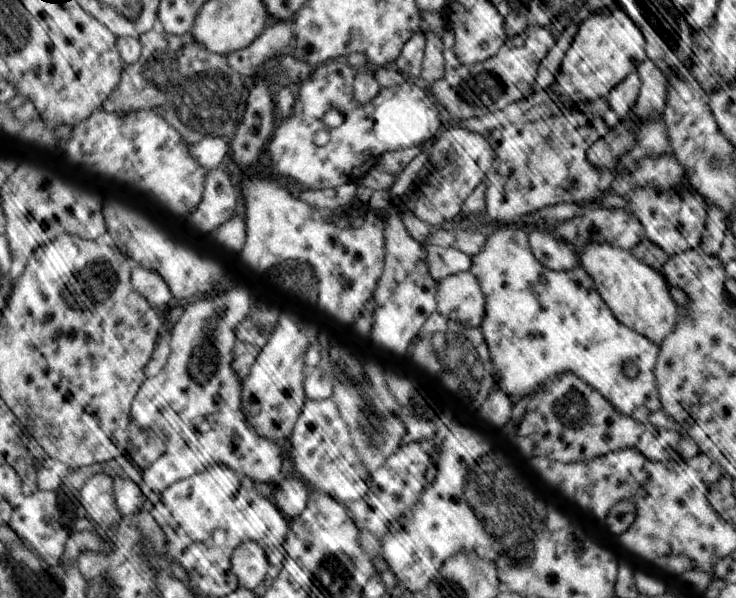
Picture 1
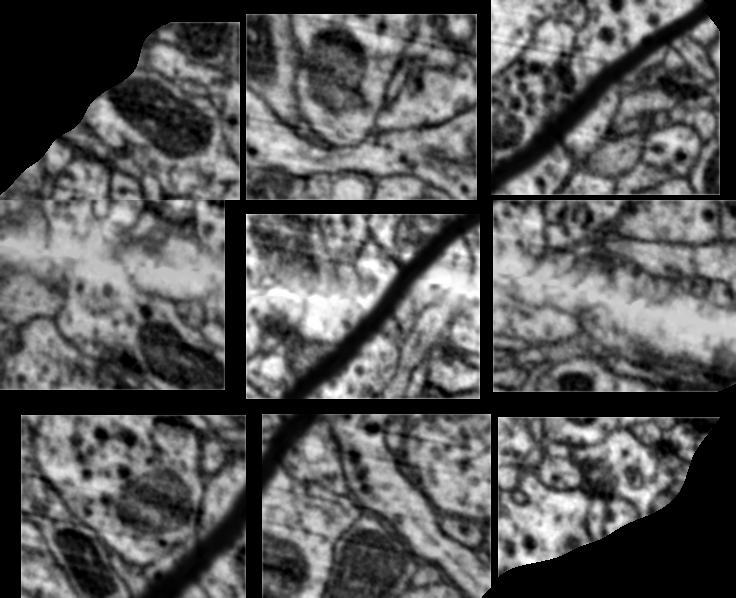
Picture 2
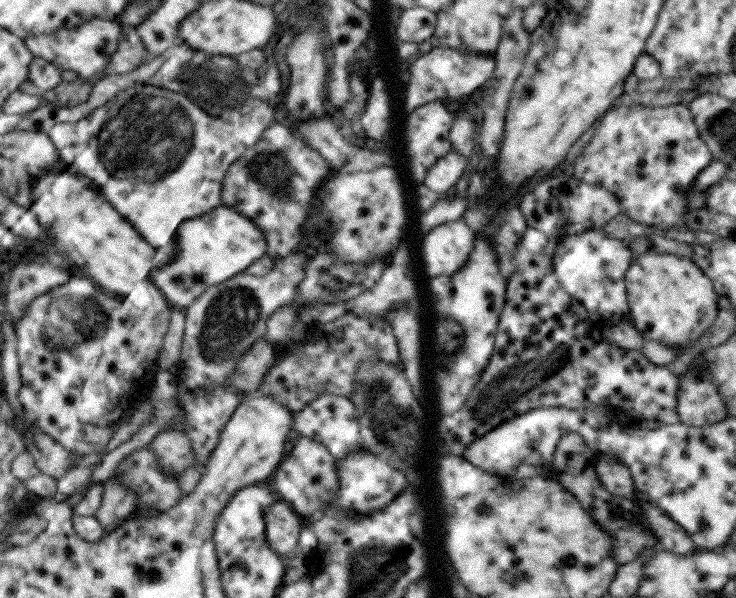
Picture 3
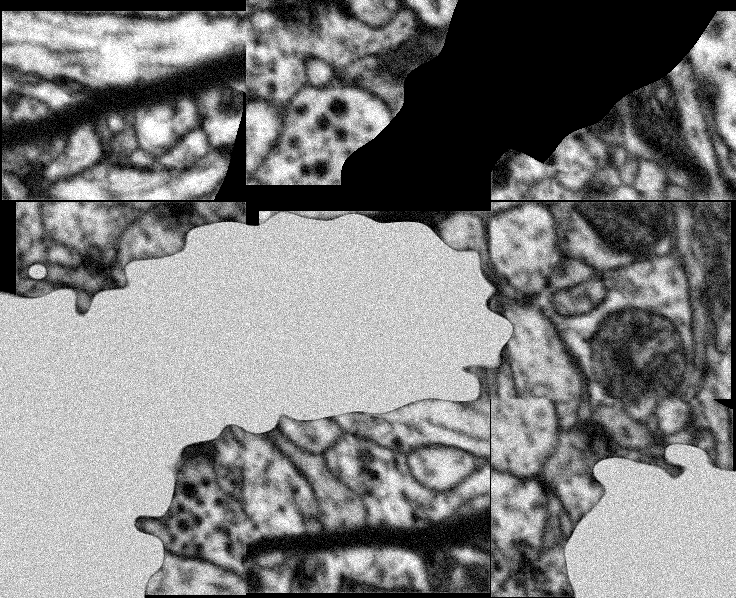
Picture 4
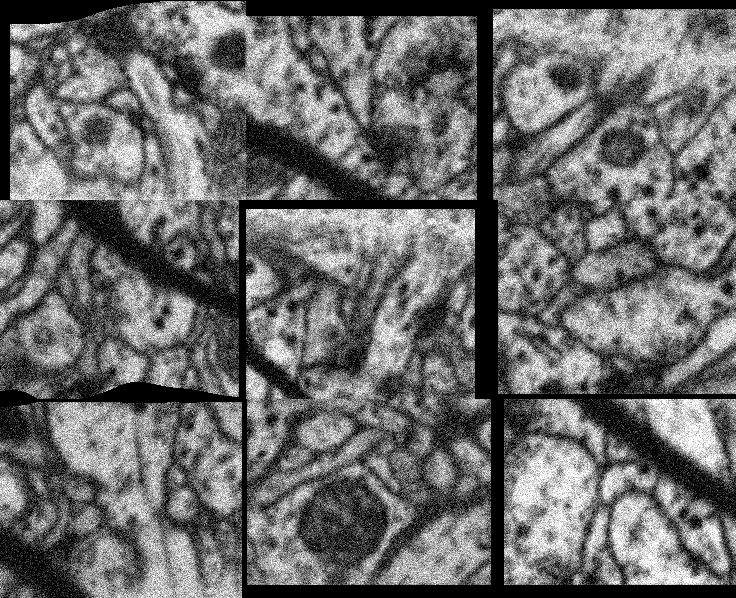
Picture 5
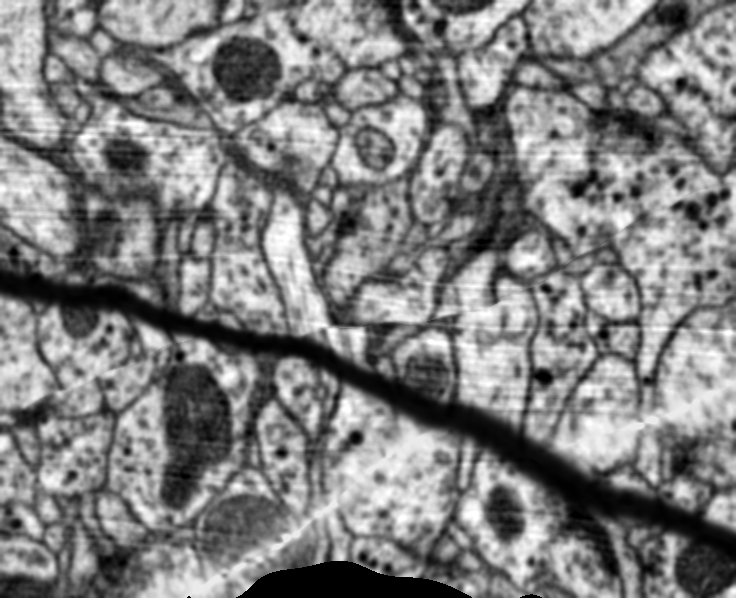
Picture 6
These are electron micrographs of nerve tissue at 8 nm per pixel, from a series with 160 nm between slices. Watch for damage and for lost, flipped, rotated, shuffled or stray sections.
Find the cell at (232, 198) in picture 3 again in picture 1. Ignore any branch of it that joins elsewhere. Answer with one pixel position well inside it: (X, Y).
(219, 206)

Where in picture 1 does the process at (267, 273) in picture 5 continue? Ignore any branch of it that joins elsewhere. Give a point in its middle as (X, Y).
(458, 298)

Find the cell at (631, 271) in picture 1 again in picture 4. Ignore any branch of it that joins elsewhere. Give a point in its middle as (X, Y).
(511, 424)

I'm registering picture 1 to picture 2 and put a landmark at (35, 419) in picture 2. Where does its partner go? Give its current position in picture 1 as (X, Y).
(37, 424)

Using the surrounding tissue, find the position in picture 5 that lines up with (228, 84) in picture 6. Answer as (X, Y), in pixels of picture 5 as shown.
(240, 66)

